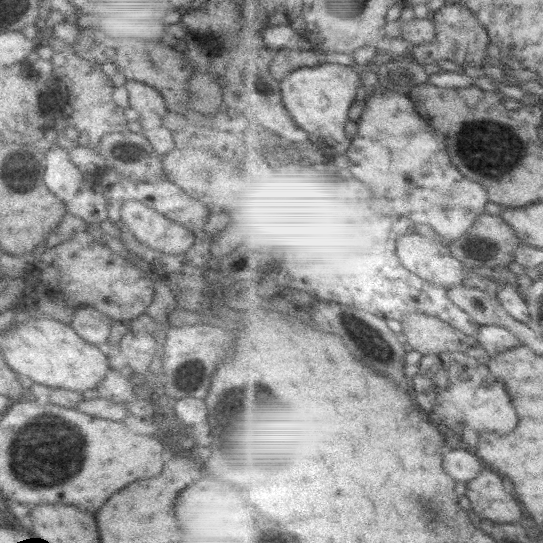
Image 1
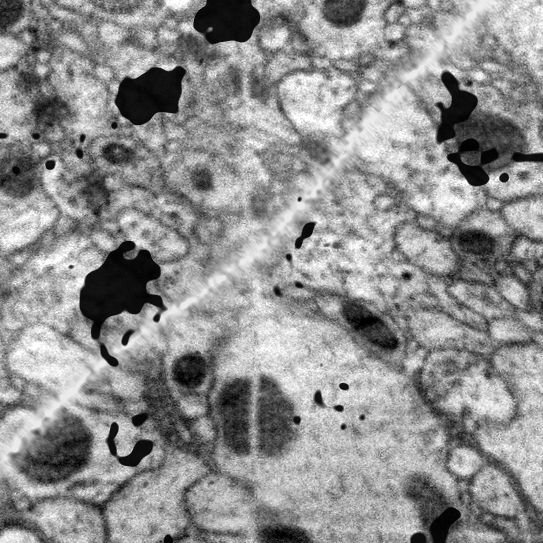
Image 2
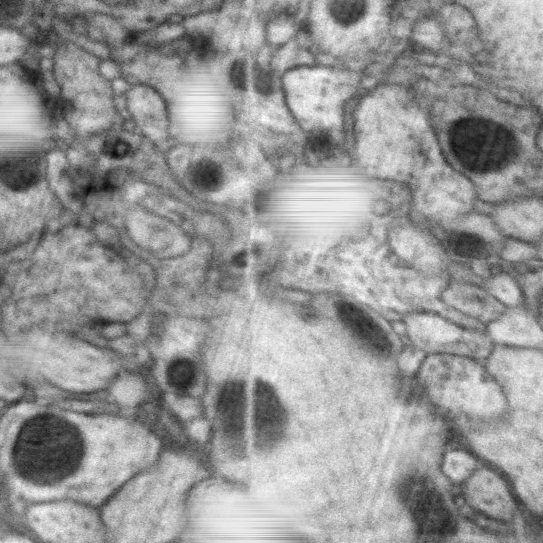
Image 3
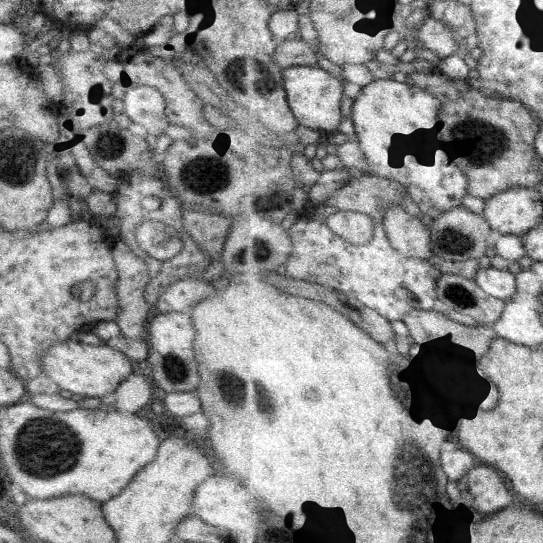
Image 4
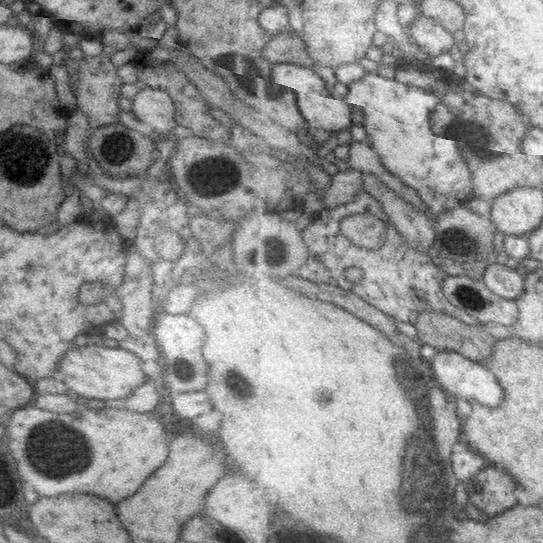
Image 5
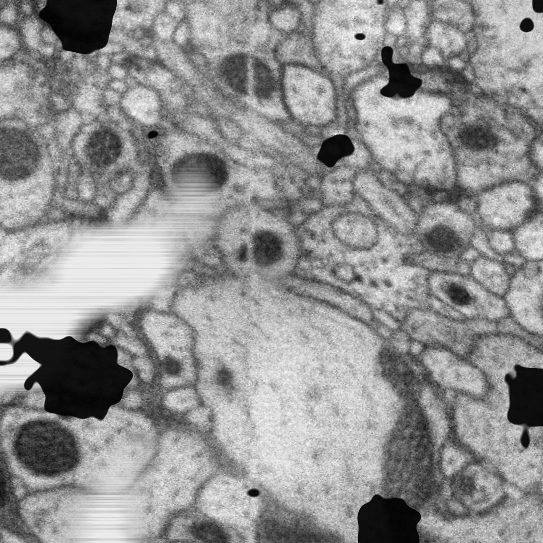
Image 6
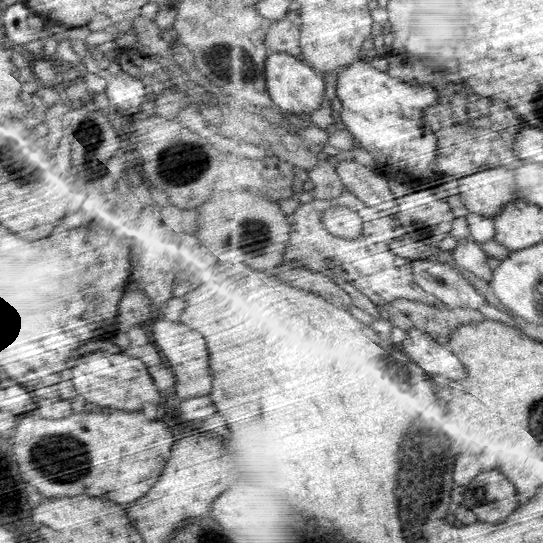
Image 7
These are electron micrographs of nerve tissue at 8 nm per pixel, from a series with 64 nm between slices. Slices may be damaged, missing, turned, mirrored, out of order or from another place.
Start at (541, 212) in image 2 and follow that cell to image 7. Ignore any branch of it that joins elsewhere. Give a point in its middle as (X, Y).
(487, 191)

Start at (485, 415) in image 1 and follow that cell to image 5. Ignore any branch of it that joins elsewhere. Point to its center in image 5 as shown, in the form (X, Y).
(461, 377)

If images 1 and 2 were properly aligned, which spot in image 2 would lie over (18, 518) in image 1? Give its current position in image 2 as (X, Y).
(22, 514)

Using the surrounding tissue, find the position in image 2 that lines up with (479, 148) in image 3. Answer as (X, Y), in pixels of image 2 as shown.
(483, 144)

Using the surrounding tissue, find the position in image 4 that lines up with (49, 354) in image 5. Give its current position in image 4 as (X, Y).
(39, 352)

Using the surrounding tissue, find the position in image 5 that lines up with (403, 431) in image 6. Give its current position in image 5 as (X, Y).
(413, 433)

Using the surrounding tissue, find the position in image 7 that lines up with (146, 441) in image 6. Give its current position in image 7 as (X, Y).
(161, 451)

